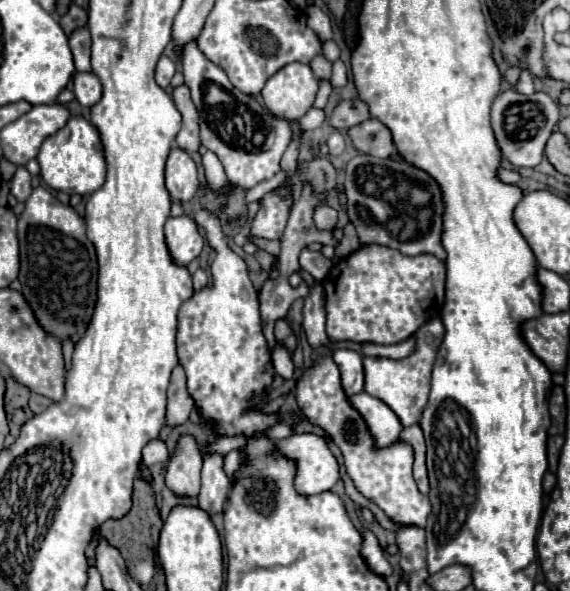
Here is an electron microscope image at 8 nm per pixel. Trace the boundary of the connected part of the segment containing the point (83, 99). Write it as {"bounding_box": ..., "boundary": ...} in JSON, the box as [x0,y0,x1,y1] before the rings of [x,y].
{"bounding_box":[74,73,102,107],"boundary":[[[76,73],[74,77],[74,95],[80,105],[92,107],[102,97],[102,85],[94,73]]]}

